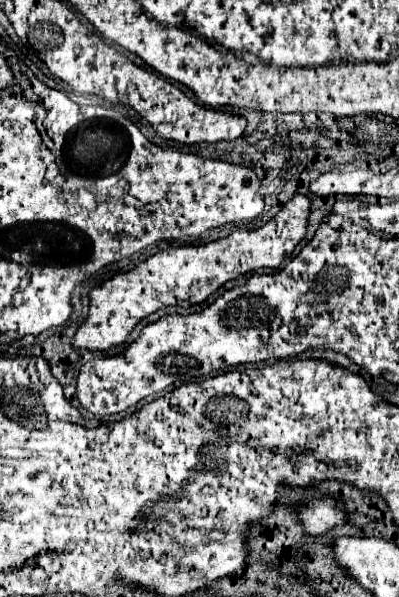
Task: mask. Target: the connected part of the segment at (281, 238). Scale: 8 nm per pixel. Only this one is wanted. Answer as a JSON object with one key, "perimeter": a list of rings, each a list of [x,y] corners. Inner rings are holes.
{"perimeter":[[[295,195],[267,225],[259,229],[239,229],[223,239],[199,247],[171,247],[149,257],[145,263],[137,265],[131,271],[115,275],[113,279],[95,287],[89,295],[89,317],[79,327],[73,345],[91,351],[107,351],[109,347],[125,343],[135,325],[163,305],[179,305],[181,301],[191,301],[191,305],[197,305],[203,303],[221,285],[237,279],[243,273],[257,271],[261,267],[277,269],[285,259],[291,257],[295,245],[305,237],[307,215],[309,199],[305,195]]]}

